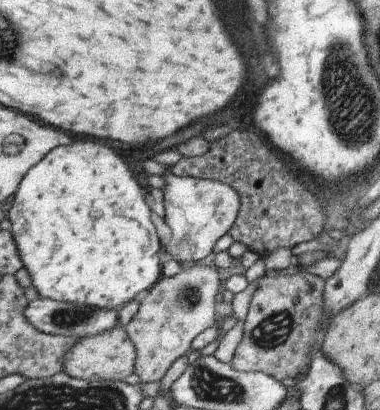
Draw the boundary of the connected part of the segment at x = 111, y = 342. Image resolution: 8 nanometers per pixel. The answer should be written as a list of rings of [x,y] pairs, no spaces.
[[[123,327],[106,330],[92,337],[83,337],[66,354],[64,373],[71,378],[84,381],[124,381],[134,373],[136,364],[136,346],[128,338]]]

